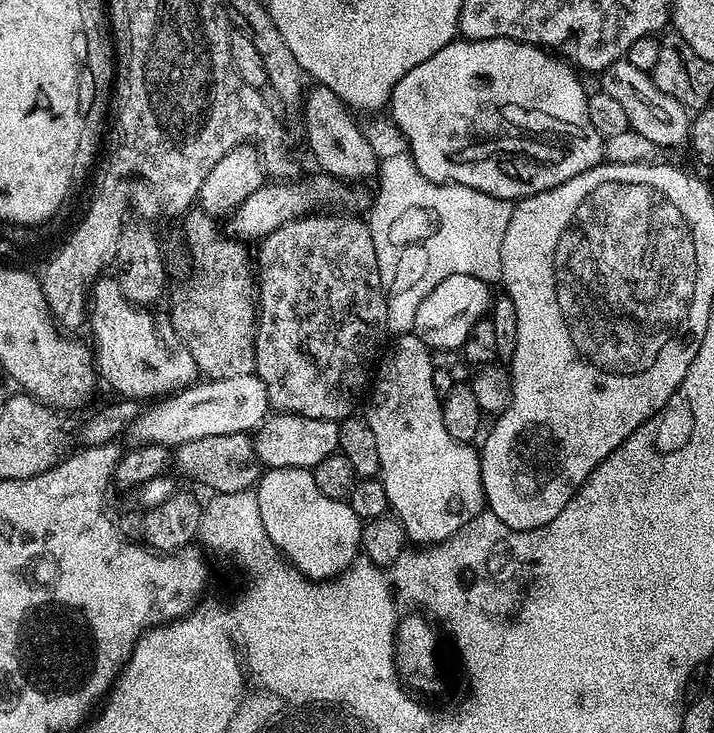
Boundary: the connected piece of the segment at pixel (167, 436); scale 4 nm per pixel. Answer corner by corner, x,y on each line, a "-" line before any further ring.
255,374
238,378
208,378
153,403
149,412
142,413
137,420
135,417
127,425
126,435
136,446
177,446
207,435
248,434
259,428
269,415
268,388
269,385

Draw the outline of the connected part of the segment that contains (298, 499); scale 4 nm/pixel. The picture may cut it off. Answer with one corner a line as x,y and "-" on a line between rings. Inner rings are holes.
300,467
267,469
257,481
256,494
262,524
269,543
278,549
300,573
314,581
325,581
336,577
351,565
357,557
362,540
363,521
356,515
347,501
328,499
319,490
315,473

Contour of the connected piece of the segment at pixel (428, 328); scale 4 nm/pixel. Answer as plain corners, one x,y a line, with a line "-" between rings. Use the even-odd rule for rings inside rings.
450,274
450,278
438,282
438,286
434,286
422,298
414,318
414,335
429,350
436,350
436,348
463,349
474,322
481,320
485,313
489,311
488,288
489,285
485,281
473,276

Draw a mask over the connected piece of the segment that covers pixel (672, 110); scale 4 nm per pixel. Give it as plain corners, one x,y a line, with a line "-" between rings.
627,58
615,60
609,68
604,69
599,80
605,94
620,103
625,118
632,123
629,124
631,131
642,134
642,138
650,138
650,142
654,142
657,149
672,148
675,144
680,144
683,140
685,143
689,139
689,109
670,94
660,90
649,73
638,70
638,66
630,66

